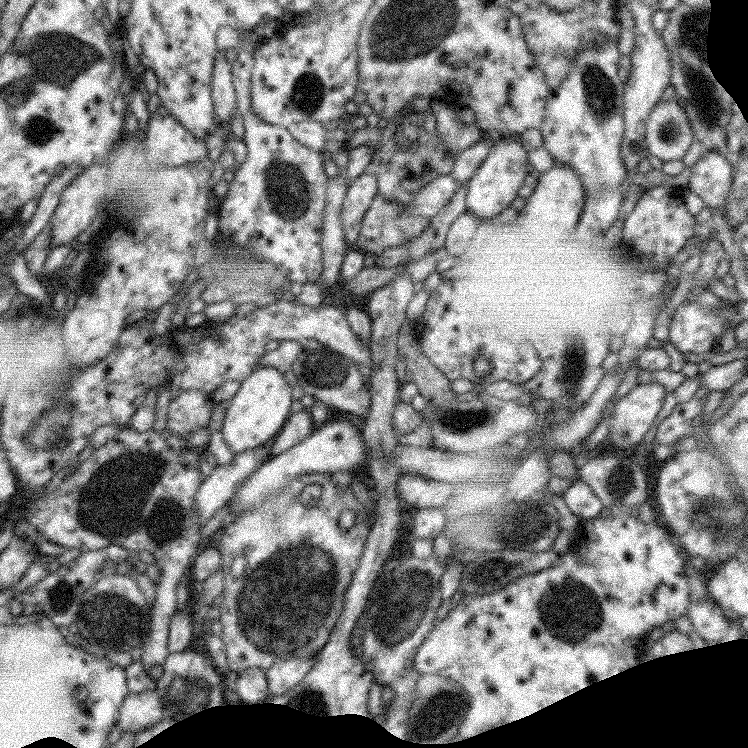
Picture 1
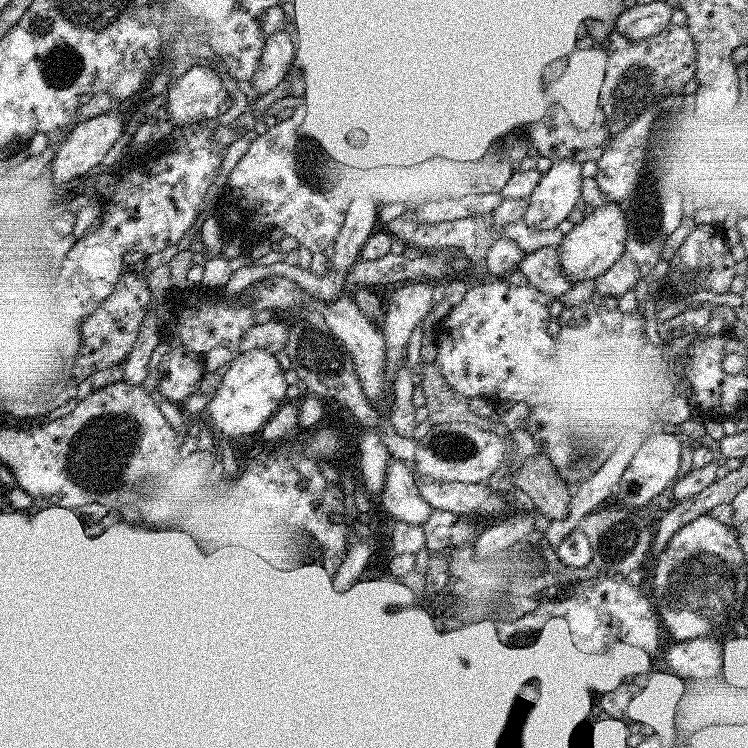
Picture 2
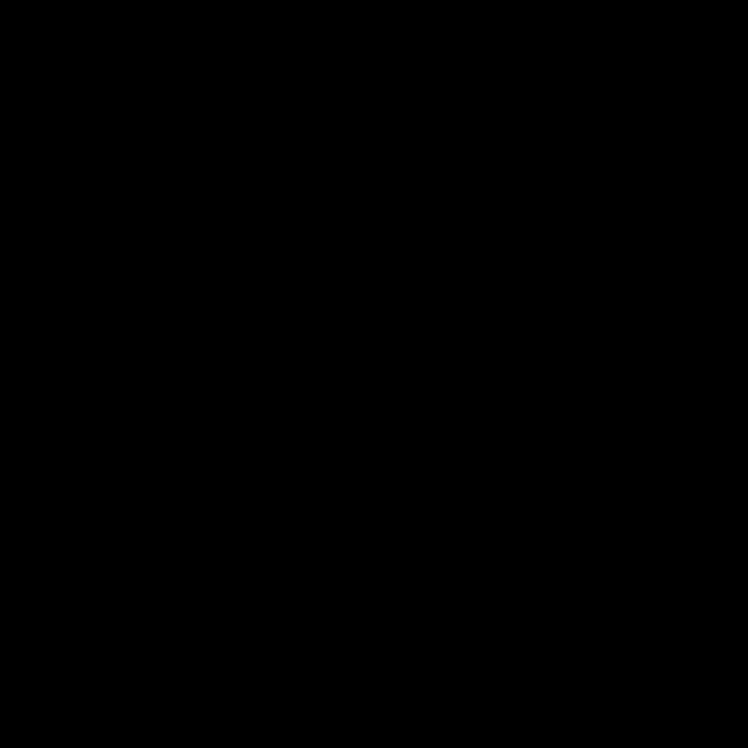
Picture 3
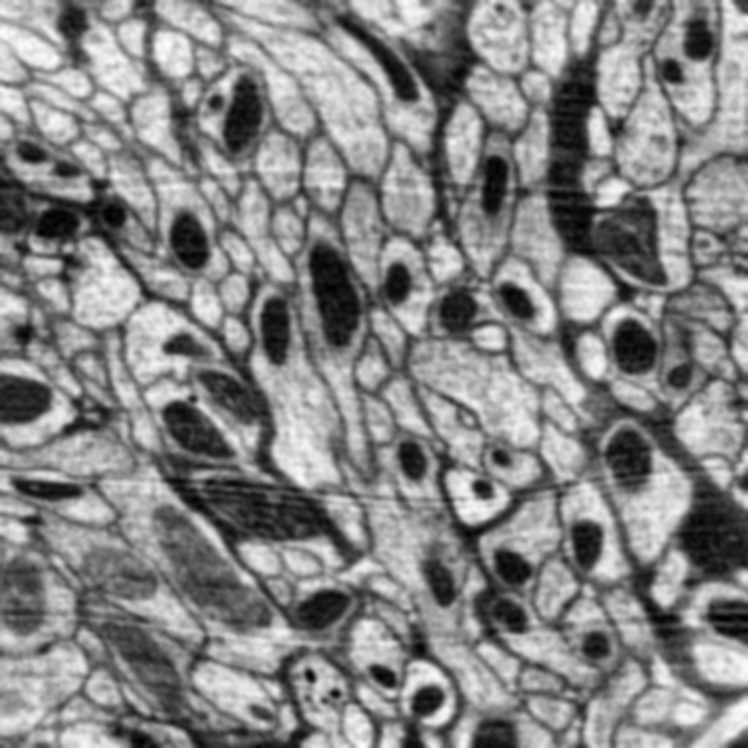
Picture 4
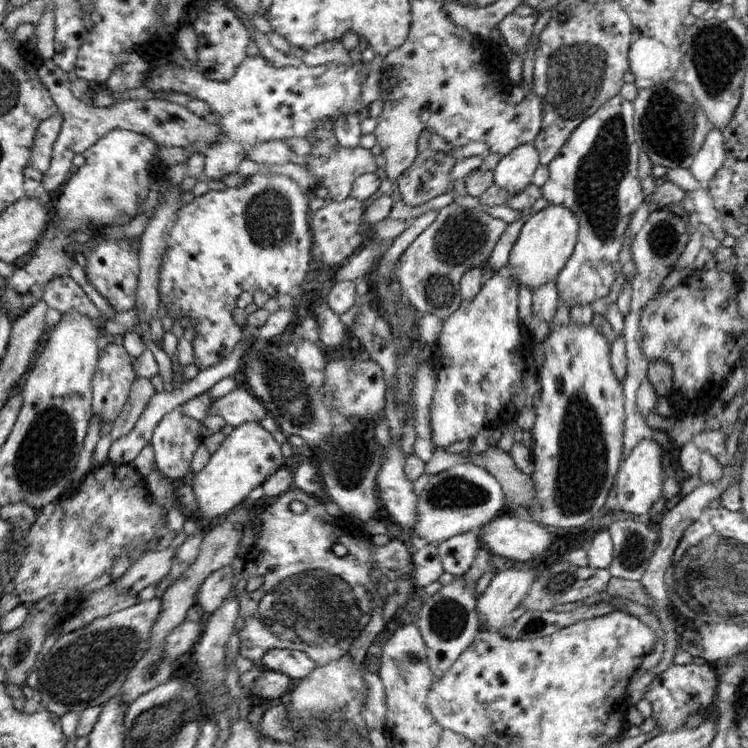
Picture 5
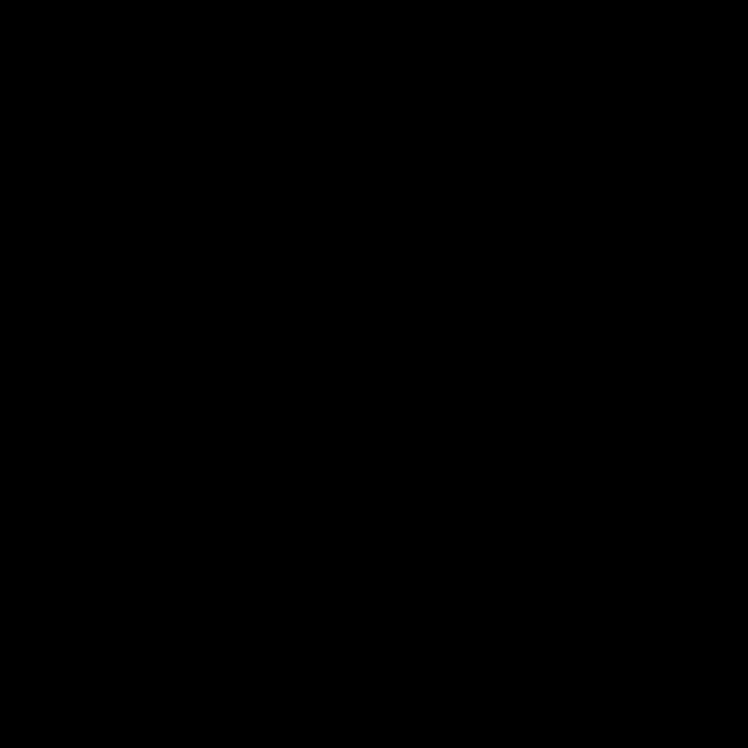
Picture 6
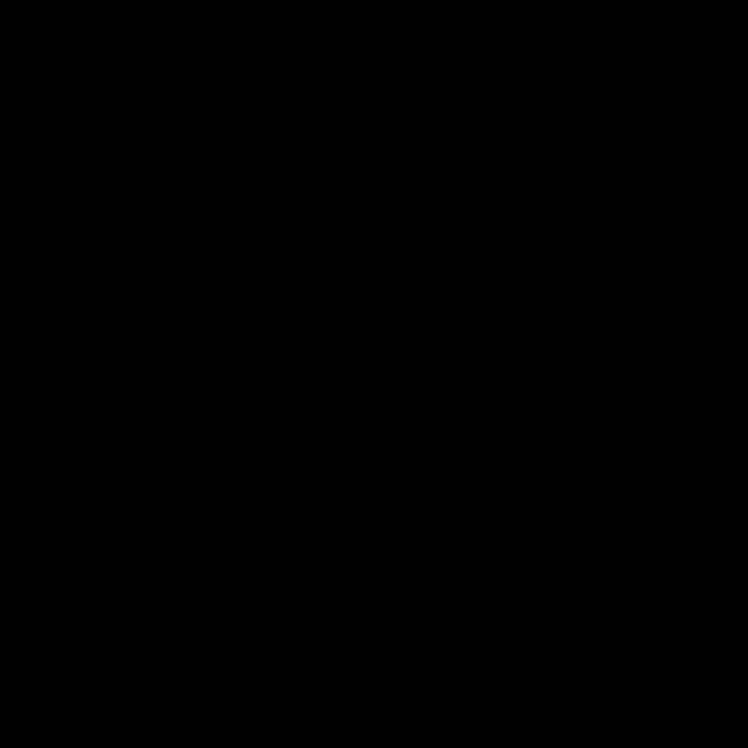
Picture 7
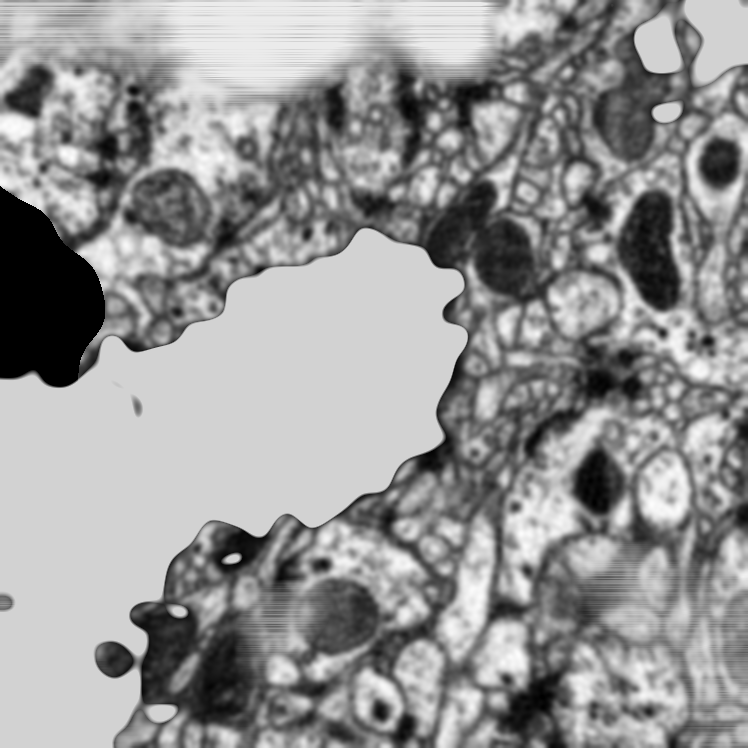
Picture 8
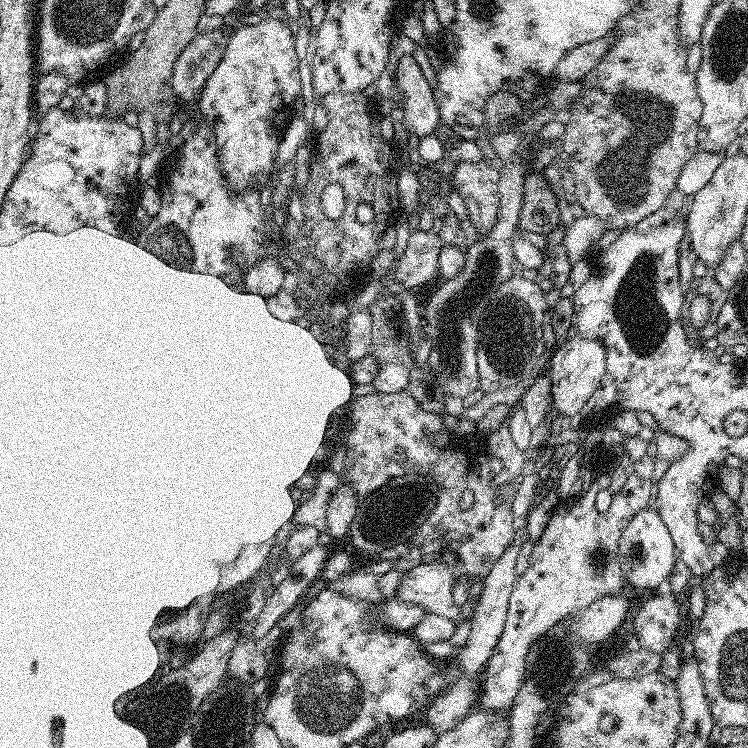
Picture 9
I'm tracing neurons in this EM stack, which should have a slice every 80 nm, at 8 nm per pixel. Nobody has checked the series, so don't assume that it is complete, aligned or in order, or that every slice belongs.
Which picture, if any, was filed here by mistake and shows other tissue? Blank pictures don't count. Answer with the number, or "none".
4

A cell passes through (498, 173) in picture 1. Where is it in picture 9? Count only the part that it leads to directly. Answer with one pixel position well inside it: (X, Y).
(585, 233)

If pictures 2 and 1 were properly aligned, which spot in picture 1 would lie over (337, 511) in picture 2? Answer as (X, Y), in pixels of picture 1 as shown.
(347, 511)

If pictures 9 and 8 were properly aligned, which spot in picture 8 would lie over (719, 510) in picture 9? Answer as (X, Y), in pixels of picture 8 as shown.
(743, 456)

